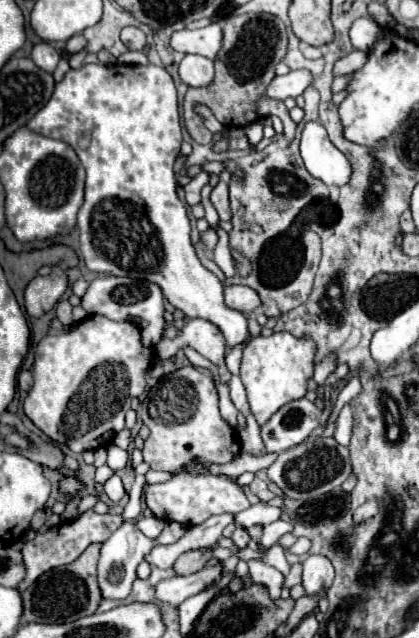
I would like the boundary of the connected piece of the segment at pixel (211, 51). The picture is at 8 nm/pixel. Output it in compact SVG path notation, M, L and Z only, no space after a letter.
M209 24L205 28L197 28L197 30L179 30L171 36L169 46L175 52L183 52L183 54L201 54L207 56L211 60L215 60L219 48L221 48L221 26L219 24Z

